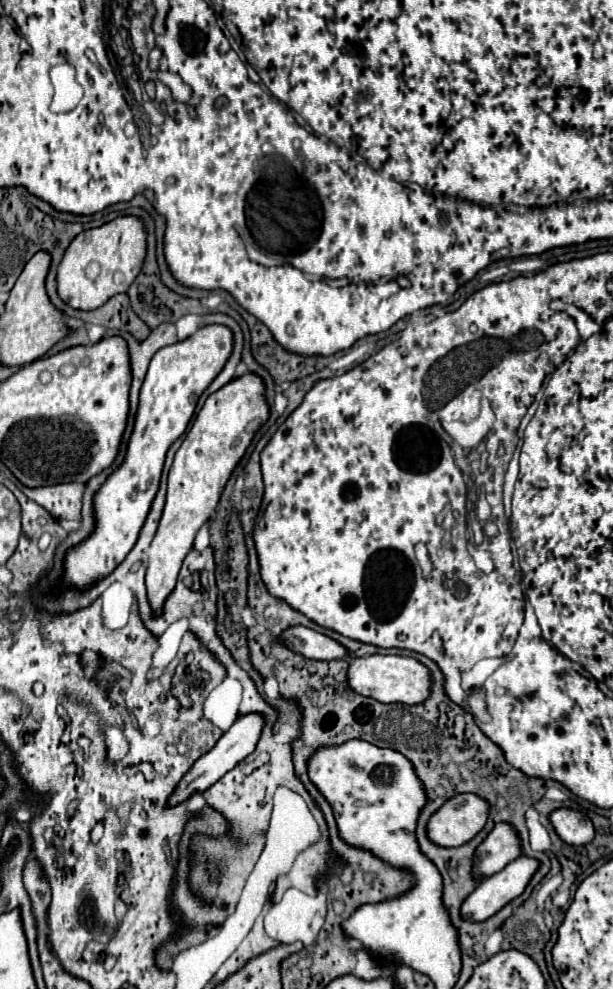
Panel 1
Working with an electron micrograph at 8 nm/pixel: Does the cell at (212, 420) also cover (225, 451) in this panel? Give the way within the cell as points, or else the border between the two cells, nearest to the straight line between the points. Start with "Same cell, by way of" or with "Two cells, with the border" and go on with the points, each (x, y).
Same cell, by way of (225, 446)

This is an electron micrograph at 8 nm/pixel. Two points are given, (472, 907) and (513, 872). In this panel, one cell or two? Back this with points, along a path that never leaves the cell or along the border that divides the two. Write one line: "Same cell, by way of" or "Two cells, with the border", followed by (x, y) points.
Same cell, by way of (504, 886)

